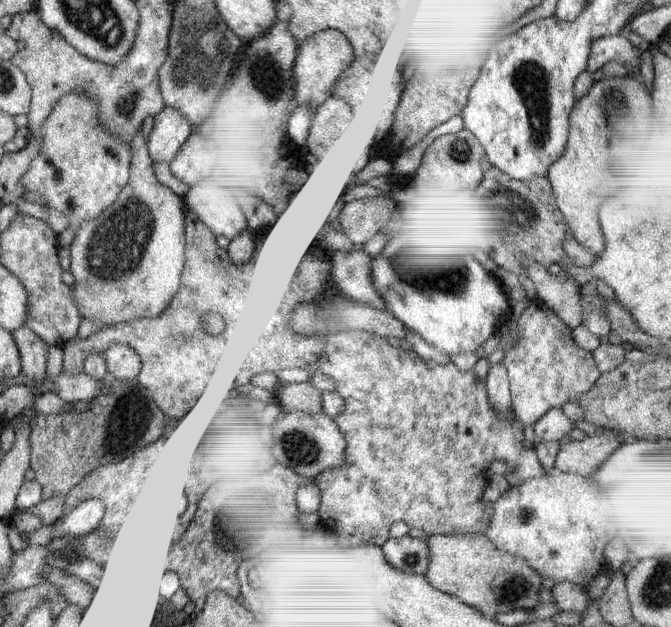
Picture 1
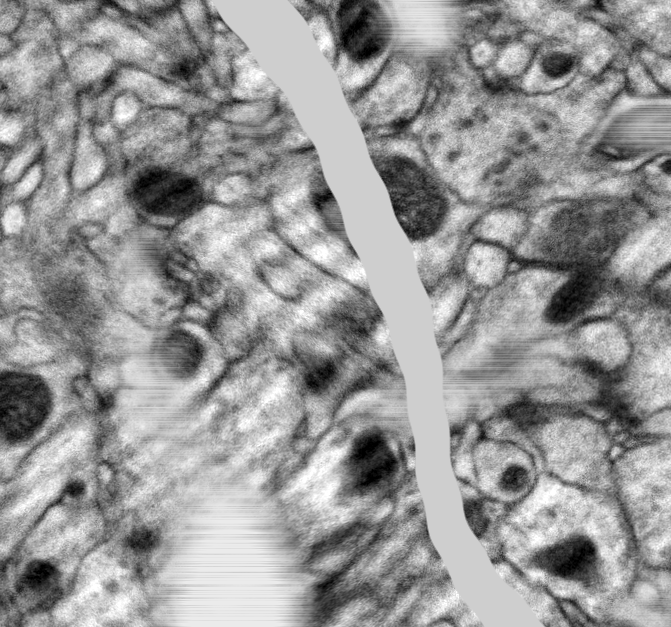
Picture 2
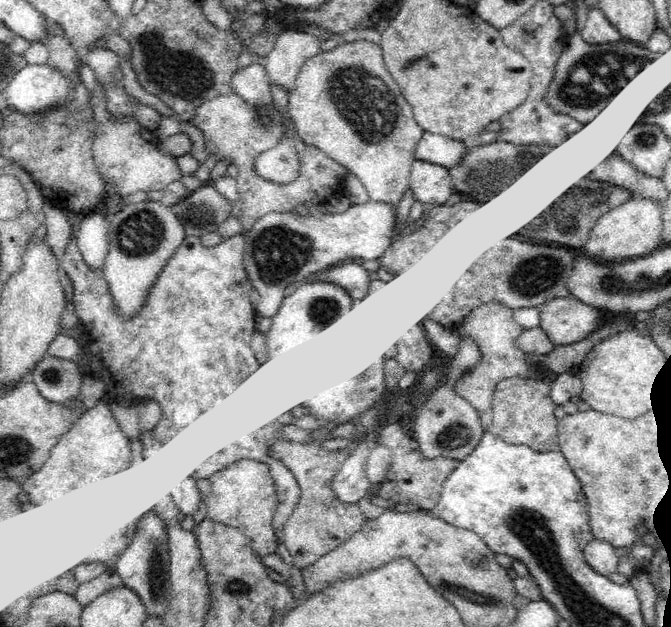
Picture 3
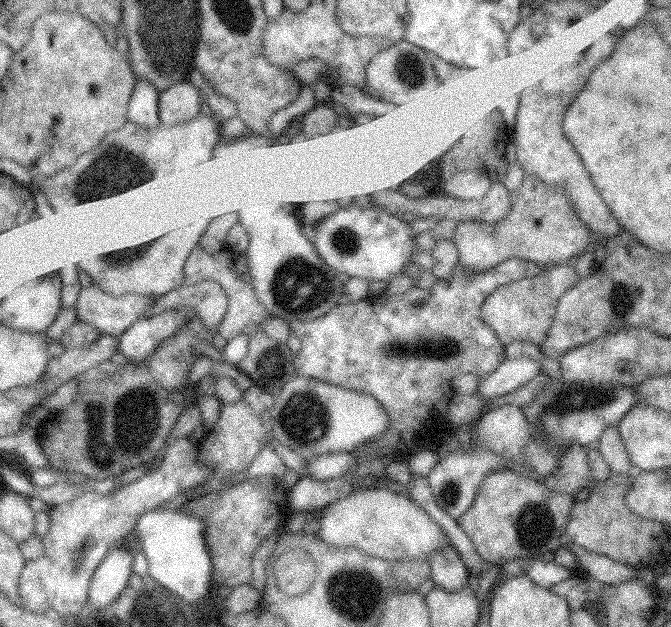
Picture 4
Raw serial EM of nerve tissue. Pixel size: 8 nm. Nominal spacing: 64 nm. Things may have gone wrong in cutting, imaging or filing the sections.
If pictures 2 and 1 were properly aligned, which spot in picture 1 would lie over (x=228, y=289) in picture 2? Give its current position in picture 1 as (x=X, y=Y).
(x=246, y=380)

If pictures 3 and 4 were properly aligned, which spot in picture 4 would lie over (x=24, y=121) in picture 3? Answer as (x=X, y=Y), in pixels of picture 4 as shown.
(x=212, y=567)

